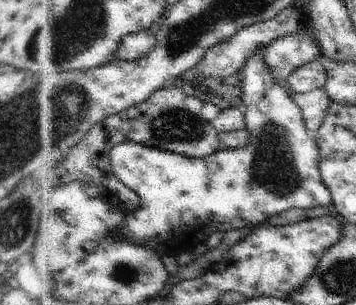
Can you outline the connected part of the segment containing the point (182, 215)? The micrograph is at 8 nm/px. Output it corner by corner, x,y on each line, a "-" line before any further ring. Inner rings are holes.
266,49
258,54
255,54
245,66
242,74
245,81
245,96
244,105
247,113
247,121
249,122
249,129
252,132
250,143
248,146
240,147
237,149
224,148
222,151
213,154
211,157
191,157
187,154
166,150
154,145
147,145
143,142
126,141
119,144
111,154
113,160
113,166
115,167
116,174
126,183
131,186
140,196
143,198
143,205
134,213
127,214
126,224
123,229
119,230
115,236
120,239
129,239
132,243
140,245
141,247
148,247
153,251
159,252
162,256
174,256
178,258
181,254
190,253
191,247
196,241
207,239
209,236
214,236
216,232
227,233
230,237
244,234
245,230
249,227
259,227
264,224
268,224
270,218
282,214
282,212
288,212
290,208
318,208
318,206
332,206
335,204
335,197
331,191
331,187
327,185
325,178
323,177
322,162
323,162
323,150
320,148
316,135
313,134
307,125
307,120
304,118
303,108
295,101
294,96
290,95
290,92
280,86
274,77
273,72
270,70
270,66
267,61

